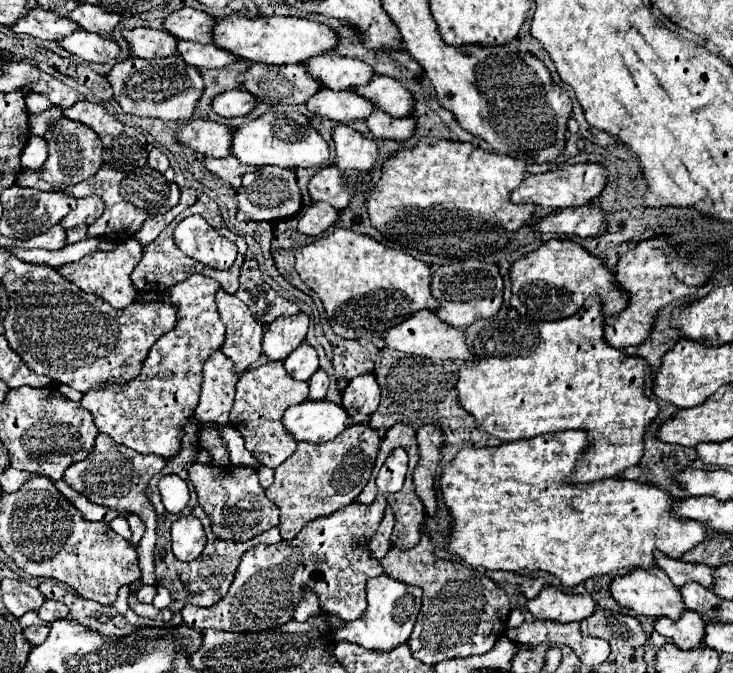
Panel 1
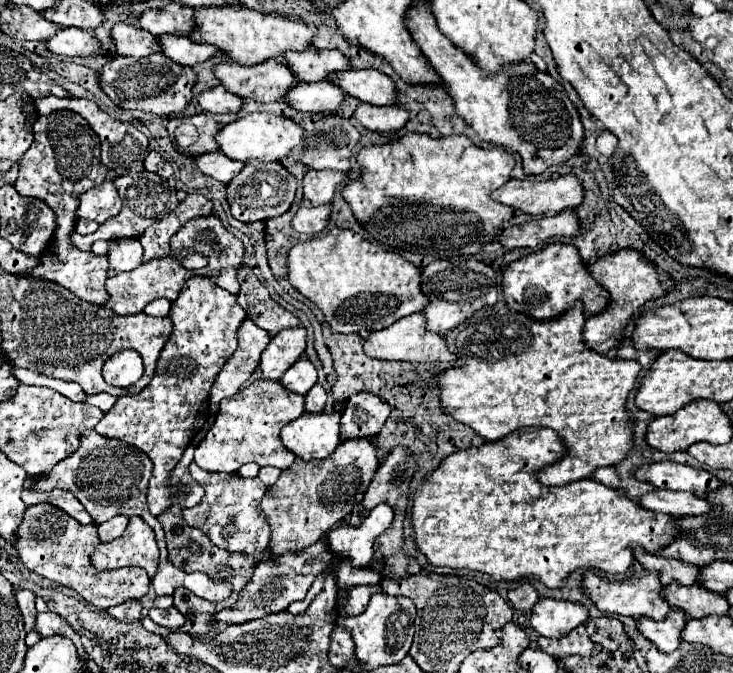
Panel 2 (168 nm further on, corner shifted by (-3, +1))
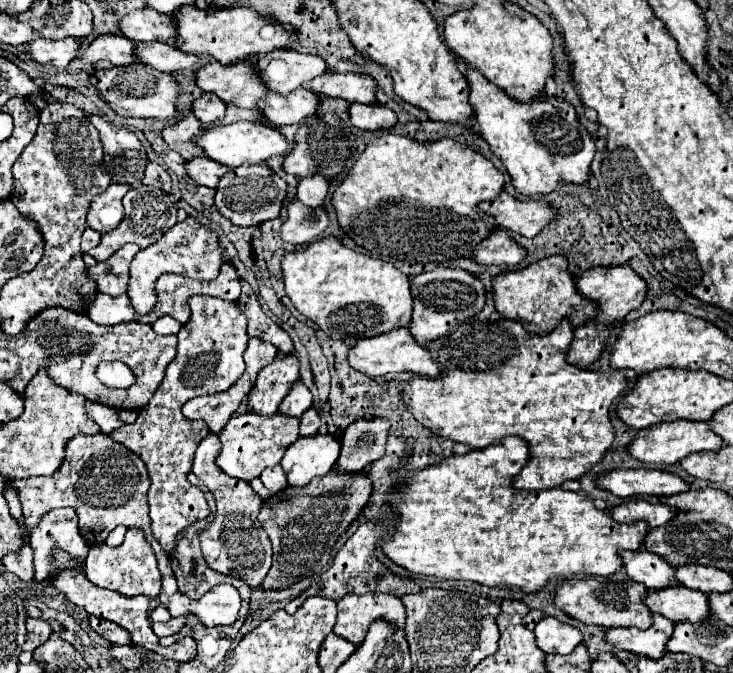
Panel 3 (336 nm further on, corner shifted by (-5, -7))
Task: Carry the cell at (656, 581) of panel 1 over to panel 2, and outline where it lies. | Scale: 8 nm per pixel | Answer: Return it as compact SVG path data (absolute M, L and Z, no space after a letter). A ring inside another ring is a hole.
M638 571L622 581L616 579L608 579L602 577L598 573L586 573L584 575L584 589L590 595L590 599L594 601L594 605L600 611L608 611L608 613L618 613L618 615L630 615L630 617L650 617L654 621L662 621L666 619L668 611L672 609L670 603L662 597L664 585L658 581L658 573L656 571Z

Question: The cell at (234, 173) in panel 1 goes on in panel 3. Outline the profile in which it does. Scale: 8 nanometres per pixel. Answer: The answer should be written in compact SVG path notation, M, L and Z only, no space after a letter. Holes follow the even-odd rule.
M196 157L192 161L186 161L186 173L190 179L194 179L198 185L204 185L204 187L210 187L214 189L216 183L220 181L220 177L228 171L228 167L212 161L212 159L206 159L206 157Z

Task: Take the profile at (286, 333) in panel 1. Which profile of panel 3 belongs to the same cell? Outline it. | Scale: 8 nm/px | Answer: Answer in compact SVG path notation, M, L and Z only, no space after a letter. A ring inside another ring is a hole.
M294 355L274 359L264 371L260 371L256 385L248 395L248 407L252 413L268 417L278 411L280 401L288 395L298 381L298 359Z

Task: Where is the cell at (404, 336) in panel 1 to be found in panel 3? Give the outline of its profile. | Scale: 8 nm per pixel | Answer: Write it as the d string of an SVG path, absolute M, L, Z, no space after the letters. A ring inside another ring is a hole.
M406 327L392 329L386 335L358 339L356 345L348 351L348 363L352 369L356 369L368 377L380 377L380 375L398 373L398 371L410 371L410 373L424 375L424 377L436 377L438 375L438 365L432 361L428 349L420 347L412 339L412 335Z

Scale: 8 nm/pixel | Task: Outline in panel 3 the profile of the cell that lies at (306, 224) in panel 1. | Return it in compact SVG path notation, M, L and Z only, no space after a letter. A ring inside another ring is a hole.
M292 201L286 207L286 221L280 227L280 237L292 245L306 245L320 237L328 227L328 215L322 207L306 207L300 201Z

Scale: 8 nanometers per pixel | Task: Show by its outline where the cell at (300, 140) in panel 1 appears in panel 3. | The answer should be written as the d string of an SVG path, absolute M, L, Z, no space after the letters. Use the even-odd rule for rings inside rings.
M238 121L232 125L218 125L212 129L204 129L202 135L192 139L200 149L204 149L206 157L218 161L226 167L240 167L240 165L254 165L264 163L274 155L286 155L290 149L288 141L280 131L266 123L252 123L252 121Z

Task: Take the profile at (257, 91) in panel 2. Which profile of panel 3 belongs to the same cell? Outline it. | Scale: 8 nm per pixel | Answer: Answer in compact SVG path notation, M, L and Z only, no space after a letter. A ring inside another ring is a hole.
M244 61L234 65L208 63L194 73L194 81L204 93L214 93L224 103L244 109L256 109L258 101L268 93L264 83L244 67Z

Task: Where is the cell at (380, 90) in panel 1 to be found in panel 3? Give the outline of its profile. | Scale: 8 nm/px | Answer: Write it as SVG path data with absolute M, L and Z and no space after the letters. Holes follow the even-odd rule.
M324 73L302 87L316 95L340 97L348 103L374 103L376 81L362 73Z

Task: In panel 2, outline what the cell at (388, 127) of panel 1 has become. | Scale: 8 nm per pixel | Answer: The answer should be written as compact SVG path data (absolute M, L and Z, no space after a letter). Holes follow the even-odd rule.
M360 103L354 117L358 119L358 123L362 127L376 131L376 133L384 133L384 135L386 133L398 133L408 123L408 111L398 107L398 105L374 107L374 105Z

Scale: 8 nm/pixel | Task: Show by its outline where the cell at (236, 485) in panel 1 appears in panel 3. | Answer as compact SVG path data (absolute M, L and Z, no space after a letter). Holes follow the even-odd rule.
M210 433L196 449L194 467L192 467L192 473L214 493L216 507L218 507L214 521L200 533L202 555L210 569L214 569L222 575L238 577L238 579L246 581L248 587L254 589L262 583L262 579L266 577L270 563L272 563L270 539L264 533L262 525L258 523L258 511L262 507L262 501L256 499L256 493L252 491L252 487L246 481L226 475L216 465L218 451L220 451L220 439L216 433Z

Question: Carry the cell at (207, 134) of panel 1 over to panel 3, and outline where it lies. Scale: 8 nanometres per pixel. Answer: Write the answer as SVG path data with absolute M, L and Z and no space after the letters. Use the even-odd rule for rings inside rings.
M186 115L176 125L164 127L162 139L168 143L170 149L180 153L188 161L188 159L204 155L204 151L200 151L200 147L196 147L196 143L192 143L192 137L198 135L200 131L202 131L202 125L198 125L196 117Z

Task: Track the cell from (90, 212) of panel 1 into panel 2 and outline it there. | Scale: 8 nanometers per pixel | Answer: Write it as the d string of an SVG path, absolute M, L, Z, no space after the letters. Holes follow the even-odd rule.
M104 181L102 185L86 191L80 199L80 207L76 211L78 219L92 219L96 223L104 223L114 217L122 207L122 201L116 193L112 181Z

